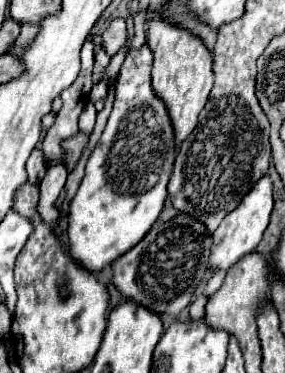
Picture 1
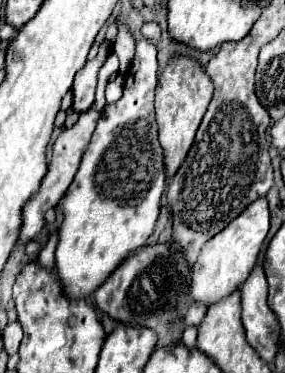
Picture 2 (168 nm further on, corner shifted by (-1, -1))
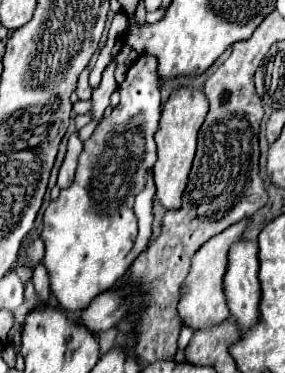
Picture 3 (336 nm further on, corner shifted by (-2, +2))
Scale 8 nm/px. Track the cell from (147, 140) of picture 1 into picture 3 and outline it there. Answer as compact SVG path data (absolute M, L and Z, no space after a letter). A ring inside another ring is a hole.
M141 54L127 72L125 82L119 86L121 102L113 108L109 118L103 118L93 136L83 142L83 152L79 156L77 174L69 188L61 190L59 198L53 200L43 216L41 240L45 242L43 266L49 272L51 292L57 298L57 304L67 314L85 310L95 296L115 288L133 260L147 248L151 238L153 222L153 164L157 160L153 134L161 116L161 96L159 96L159 78L157 78L157 58L151 54Z

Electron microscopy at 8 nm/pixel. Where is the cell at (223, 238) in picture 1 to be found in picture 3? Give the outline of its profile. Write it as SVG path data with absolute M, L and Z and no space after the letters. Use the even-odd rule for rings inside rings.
M247 220L223 230L223 234L217 234L211 240L207 240L193 256L193 266L189 270L187 280L183 282L181 300L179 300L179 318L183 320L183 326L189 326L197 332L197 330L217 326L229 318L225 294L223 294L223 276L227 270L227 252L231 248L231 244L235 244L237 240L243 238L245 228L247 228Z

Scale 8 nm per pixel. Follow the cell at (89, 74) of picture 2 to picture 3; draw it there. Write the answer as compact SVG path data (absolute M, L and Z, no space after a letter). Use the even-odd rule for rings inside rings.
M119 10L111 22L111 28L109 28L109 36L107 36L107 42L105 46L101 48L99 56L97 56L97 62L95 62L95 68L91 70L91 78L89 78L89 84L93 88L99 86L99 80L101 80L101 72L105 70L105 66L119 54L119 50L123 48L125 40L127 40L127 30L129 30L129 20L127 20L127 14L123 10Z

